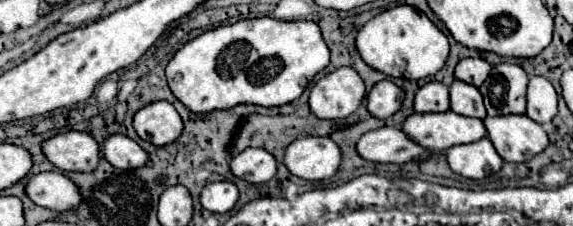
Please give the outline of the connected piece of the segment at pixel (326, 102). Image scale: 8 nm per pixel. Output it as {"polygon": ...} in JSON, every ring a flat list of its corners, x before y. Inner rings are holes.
{"polygon":[[339,67,313,85,309,105,319,119,343,119,359,109,363,97,363,79,355,69]]}

